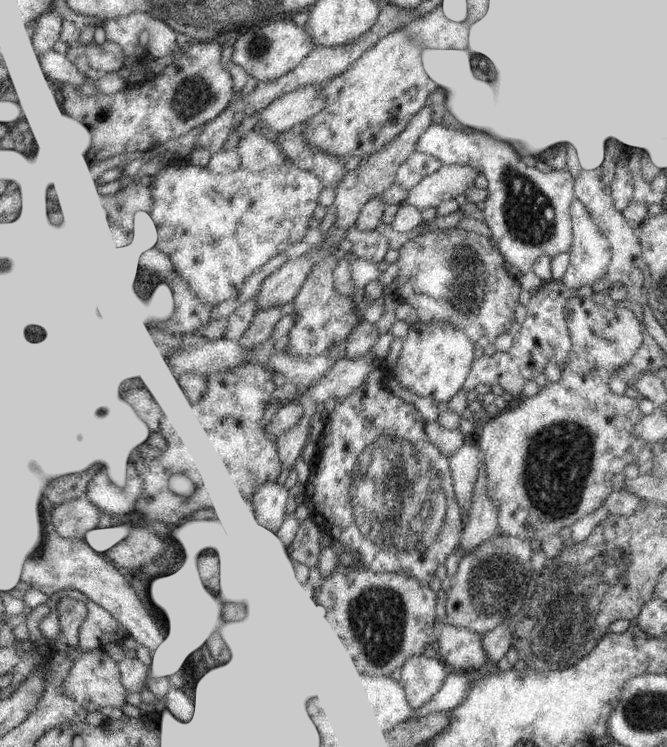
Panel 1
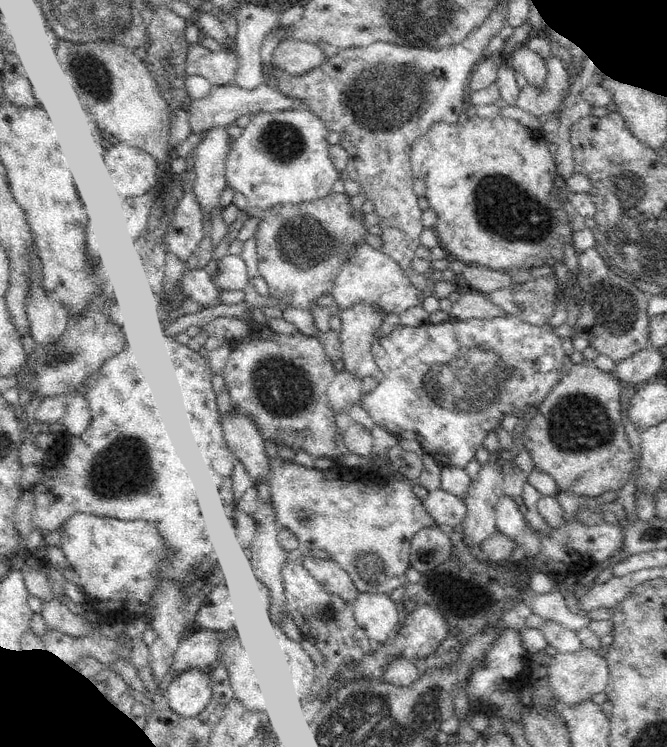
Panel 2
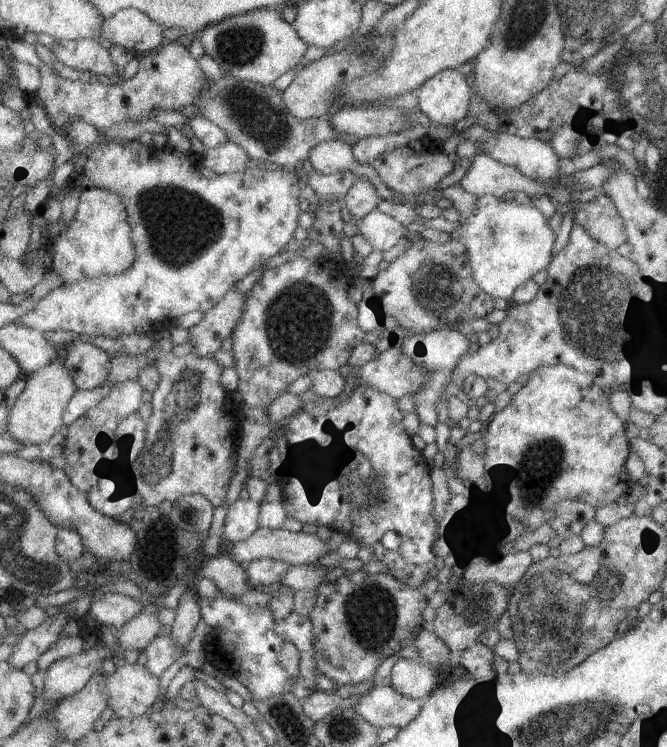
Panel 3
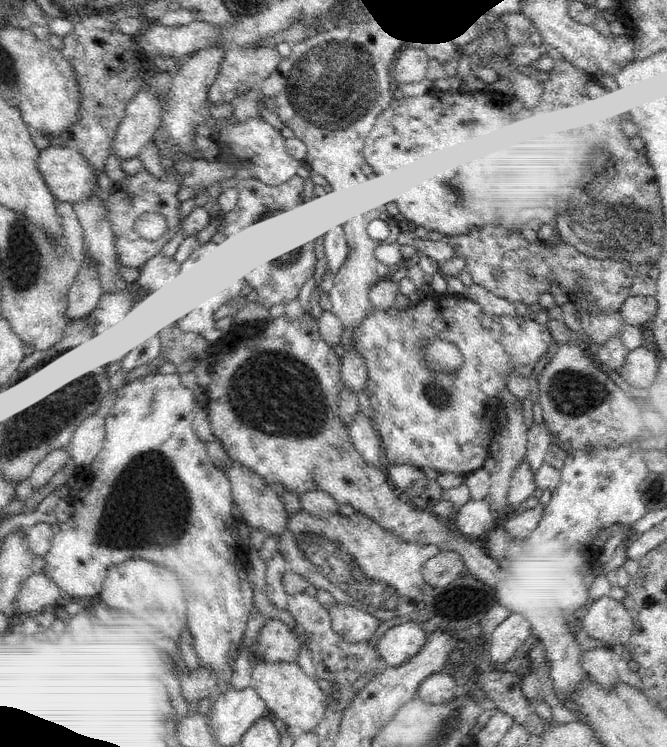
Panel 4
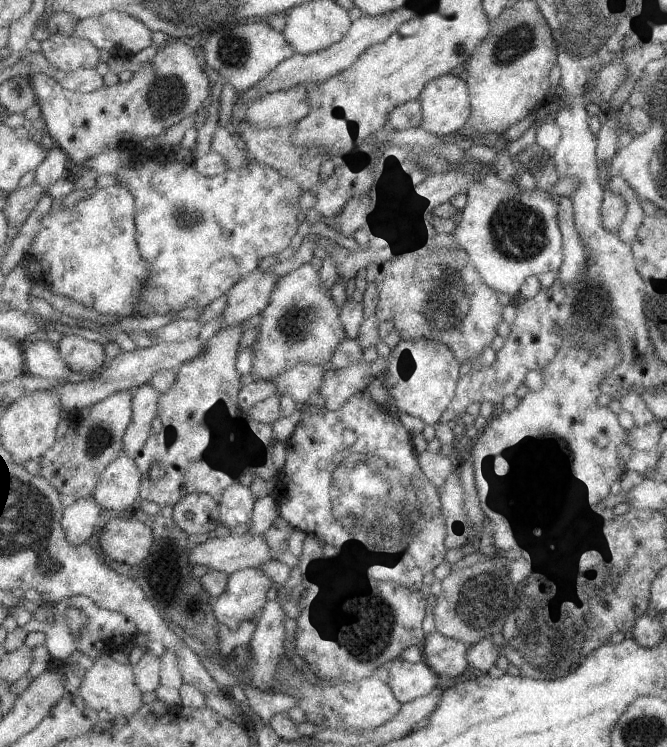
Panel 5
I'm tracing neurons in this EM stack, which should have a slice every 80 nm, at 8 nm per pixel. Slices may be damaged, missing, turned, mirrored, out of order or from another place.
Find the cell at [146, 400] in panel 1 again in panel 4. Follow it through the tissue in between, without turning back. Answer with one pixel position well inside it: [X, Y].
[352, 623]

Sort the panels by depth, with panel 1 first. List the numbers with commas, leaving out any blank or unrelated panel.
1, 5, 2, 3, 4

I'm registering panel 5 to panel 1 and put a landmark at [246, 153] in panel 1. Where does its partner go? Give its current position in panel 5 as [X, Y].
[223, 157]

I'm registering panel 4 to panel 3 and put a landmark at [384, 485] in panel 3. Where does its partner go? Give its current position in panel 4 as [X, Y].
[459, 356]

